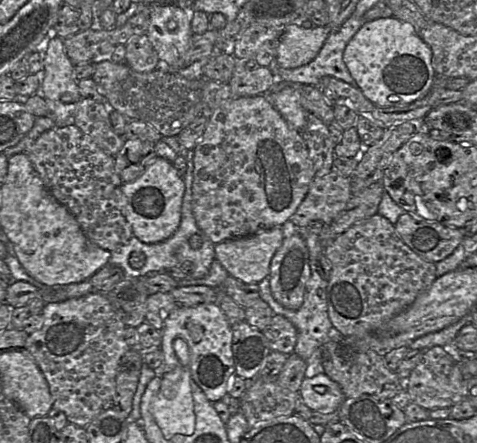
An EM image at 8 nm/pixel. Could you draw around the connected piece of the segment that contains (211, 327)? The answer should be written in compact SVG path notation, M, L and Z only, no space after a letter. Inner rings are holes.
M201 303L195 306L178 306L165 319L162 332L161 350L163 361L155 369L156 375L162 375L182 366L175 351L175 340L182 339L186 342L190 357L191 376L204 392L207 399L217 402L228 397L229 386L235 375L235 363L232 351L232 325L226 315L216 303ZM188 322L199 323L204 329L204 336L199 342L195 342L187 329Z

